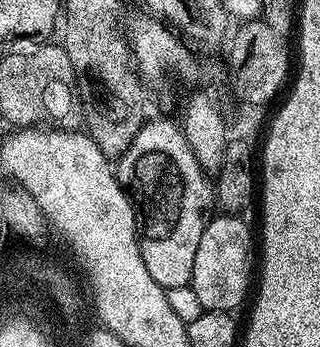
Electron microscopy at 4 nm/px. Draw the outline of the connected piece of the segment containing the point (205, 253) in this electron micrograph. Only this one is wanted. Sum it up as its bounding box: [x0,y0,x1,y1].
[189,213,257,311]

